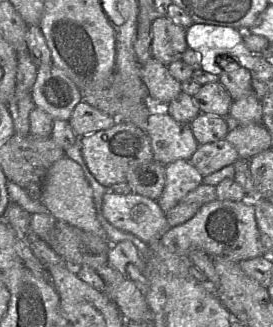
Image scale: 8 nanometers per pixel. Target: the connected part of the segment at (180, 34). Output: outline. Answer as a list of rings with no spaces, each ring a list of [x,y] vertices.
[[[158,16],[151,27],[151,54],[165,65],[181,60],[188,48],[187,29],[175,24],[168,16]]]

